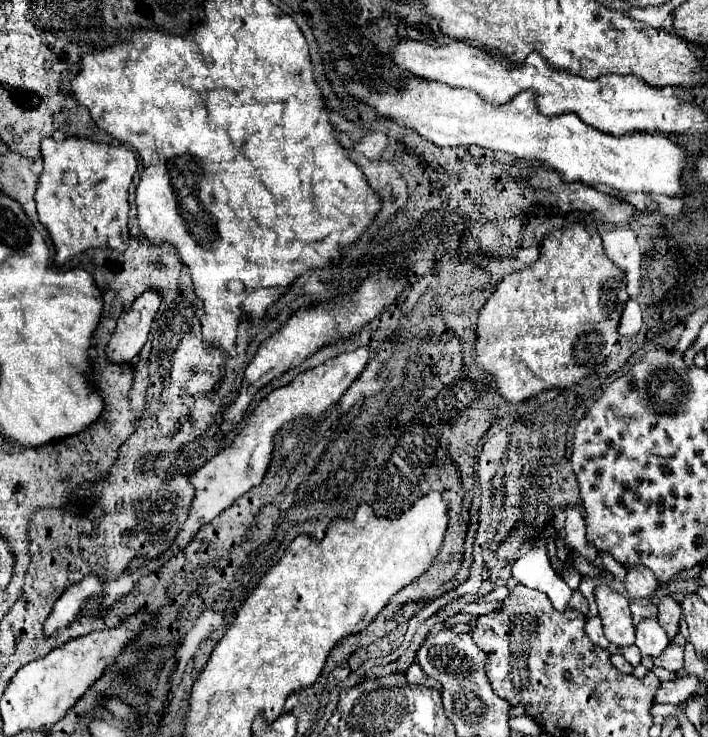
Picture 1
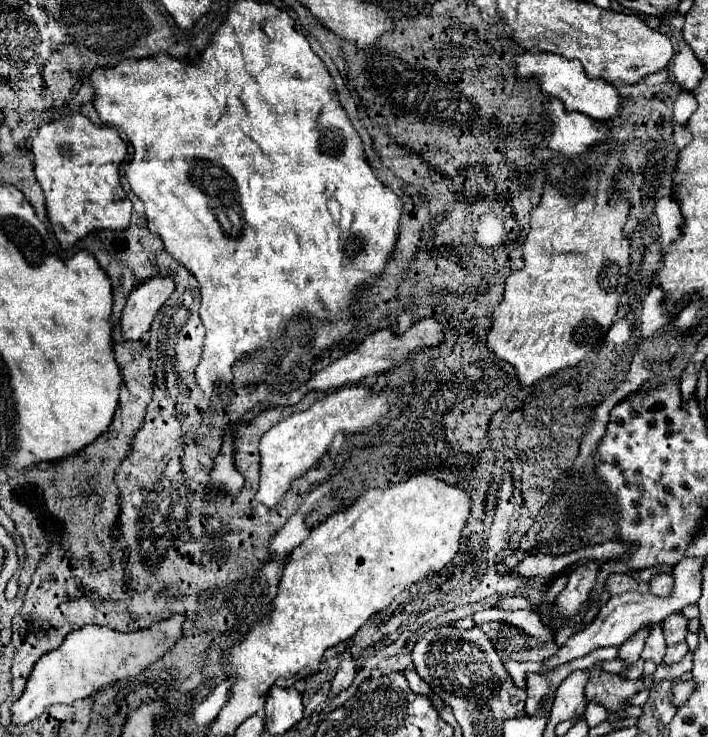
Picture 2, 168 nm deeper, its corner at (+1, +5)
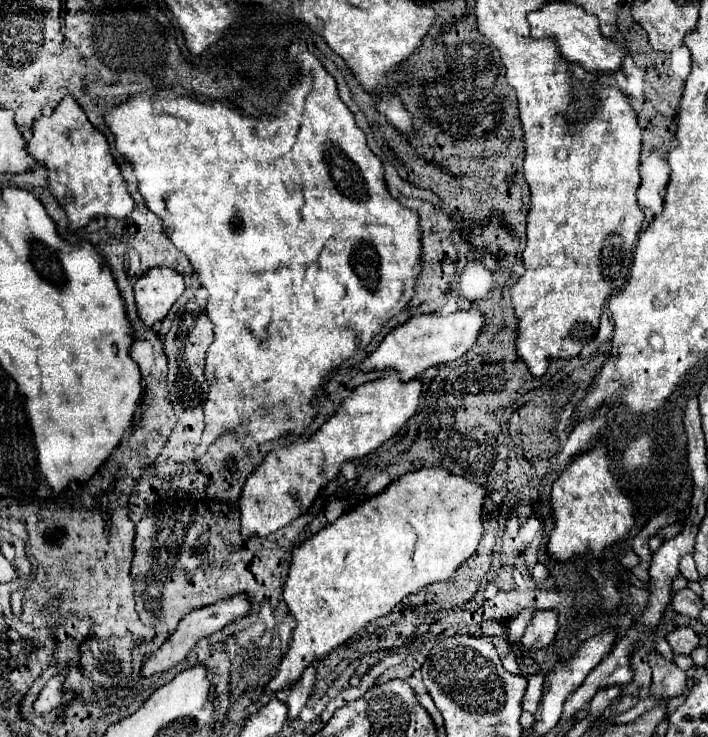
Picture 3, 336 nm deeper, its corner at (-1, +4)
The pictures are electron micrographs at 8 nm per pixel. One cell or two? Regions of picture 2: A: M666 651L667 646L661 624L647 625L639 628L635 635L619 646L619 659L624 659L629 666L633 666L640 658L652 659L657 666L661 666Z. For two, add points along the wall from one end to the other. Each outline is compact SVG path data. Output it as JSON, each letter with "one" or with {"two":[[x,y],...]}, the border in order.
{"A":{"two":[[649,626],[648,634],[645,637],[639,654],[641,657]]}}

